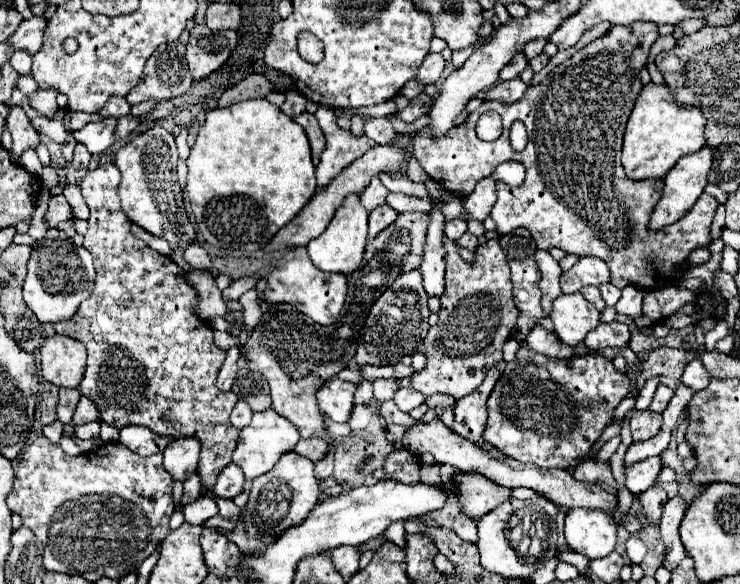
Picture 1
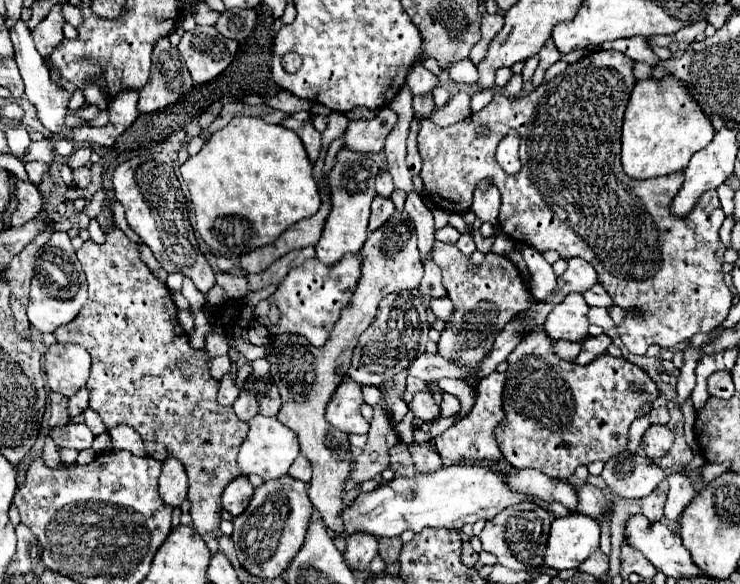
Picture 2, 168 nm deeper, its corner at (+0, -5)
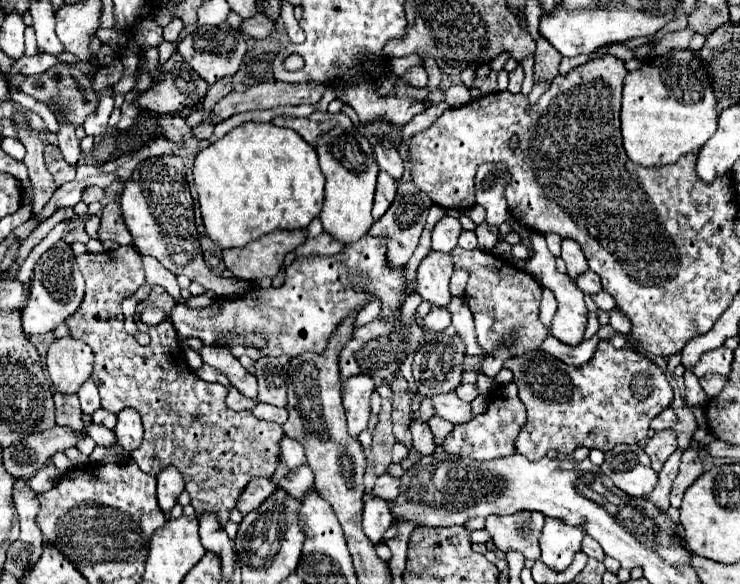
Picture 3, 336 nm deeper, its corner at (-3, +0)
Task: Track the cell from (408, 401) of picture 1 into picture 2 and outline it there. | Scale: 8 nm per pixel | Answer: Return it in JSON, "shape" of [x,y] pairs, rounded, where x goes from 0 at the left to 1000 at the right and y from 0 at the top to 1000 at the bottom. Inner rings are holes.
{"shape":[[[581,670],[562,673],[559,683],[551,690],[551,700],[559,707],[559,714],[565,714],[565,717],[570,717],[570,721],[584,721],[584,717],[589,717],[592,707],[595,707],[595,697],[586,690]]]}

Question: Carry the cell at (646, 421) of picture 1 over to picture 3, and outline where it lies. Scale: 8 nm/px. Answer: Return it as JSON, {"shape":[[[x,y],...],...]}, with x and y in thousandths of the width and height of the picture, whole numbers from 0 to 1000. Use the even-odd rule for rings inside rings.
{"shape":[[[909,736],[885,740],[872,764],[872,774],[880,784],[880,801],[891,808],[899,788],[907,781],[907,774],[912,774],[912,767],[915,767],[915,743]]]}

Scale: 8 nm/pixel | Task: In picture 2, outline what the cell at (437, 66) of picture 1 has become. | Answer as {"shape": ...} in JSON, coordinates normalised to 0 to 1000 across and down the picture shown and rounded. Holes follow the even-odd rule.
{"shape":[[[568,104],[562,108],[562,115],[557,118],[557,125],[551,128],[551,149],[557,156],[557,163],[576,163],[581,159],[586,149],[592,149],[592,132],[578,122]]]}

